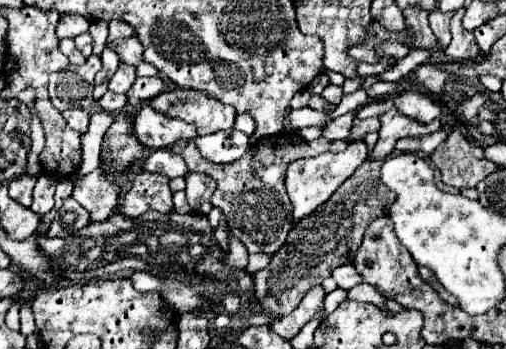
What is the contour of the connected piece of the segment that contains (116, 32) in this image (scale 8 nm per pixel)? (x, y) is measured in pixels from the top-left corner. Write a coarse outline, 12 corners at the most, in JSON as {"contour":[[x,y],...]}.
{"contour":[[120,20],[110,22],[108,42],[132,36],[134,28]]}

